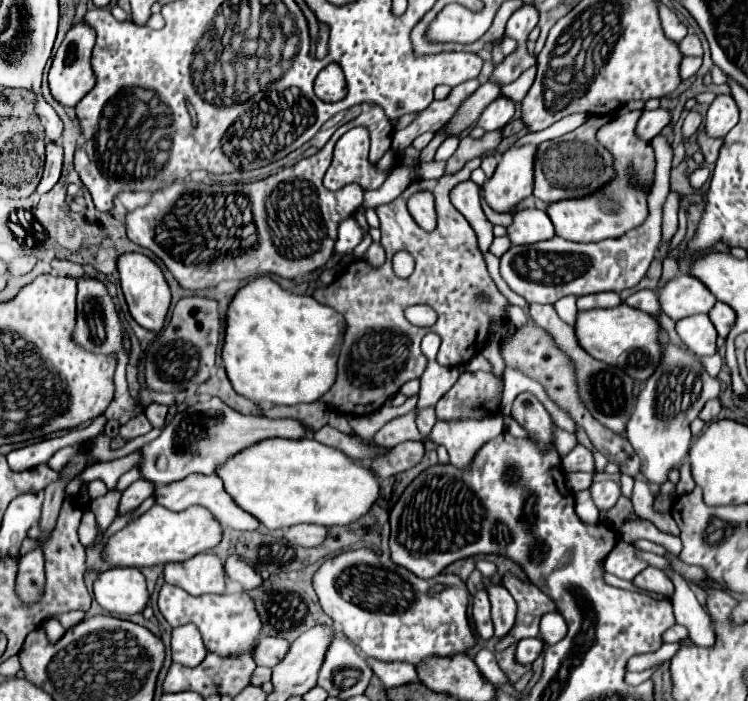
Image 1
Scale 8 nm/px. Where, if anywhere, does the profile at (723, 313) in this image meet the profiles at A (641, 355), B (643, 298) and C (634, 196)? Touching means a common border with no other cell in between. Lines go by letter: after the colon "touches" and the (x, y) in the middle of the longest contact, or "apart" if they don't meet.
A: apart
B: apart
C: apart

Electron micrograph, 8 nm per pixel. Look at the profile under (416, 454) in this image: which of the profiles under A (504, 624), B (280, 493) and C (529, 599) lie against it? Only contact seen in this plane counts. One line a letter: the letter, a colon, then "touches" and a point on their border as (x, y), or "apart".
A: apart
B: touches (375, 473)
C: apart

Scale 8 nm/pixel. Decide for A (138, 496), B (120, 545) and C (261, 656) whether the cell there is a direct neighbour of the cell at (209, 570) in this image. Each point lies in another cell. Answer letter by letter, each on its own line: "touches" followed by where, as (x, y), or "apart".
A: apart
B: touches (187, 559)
C: apart

